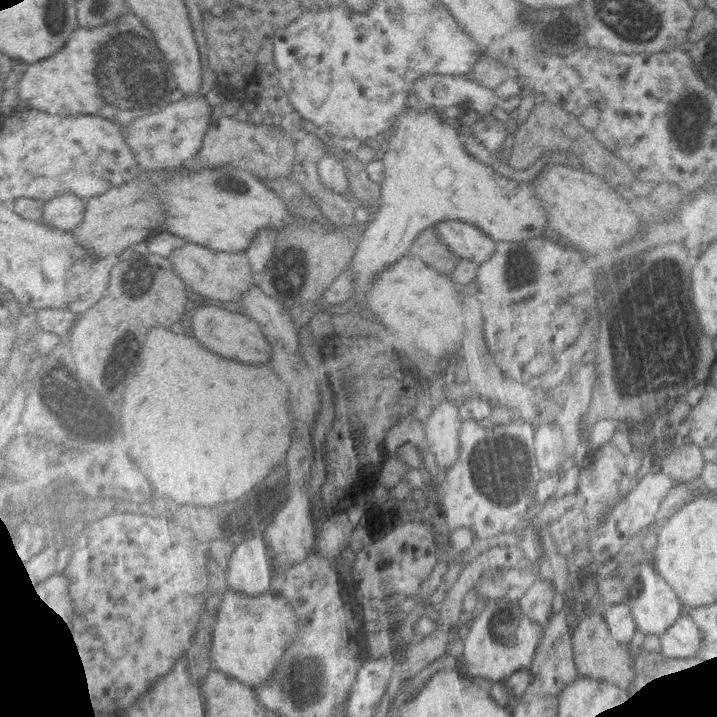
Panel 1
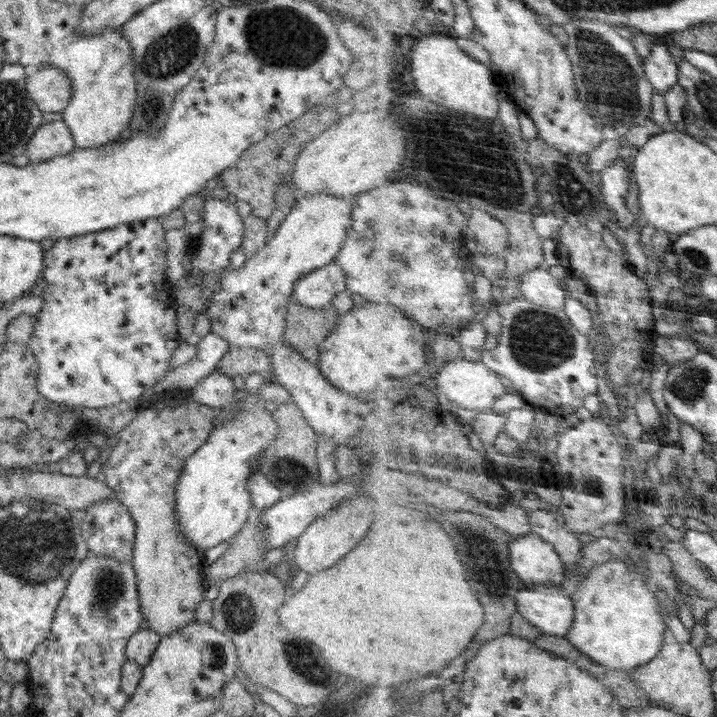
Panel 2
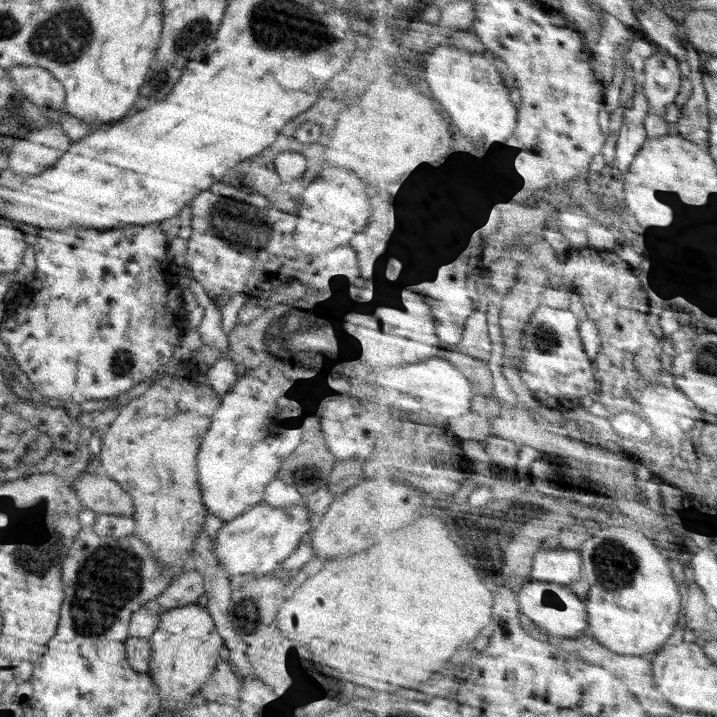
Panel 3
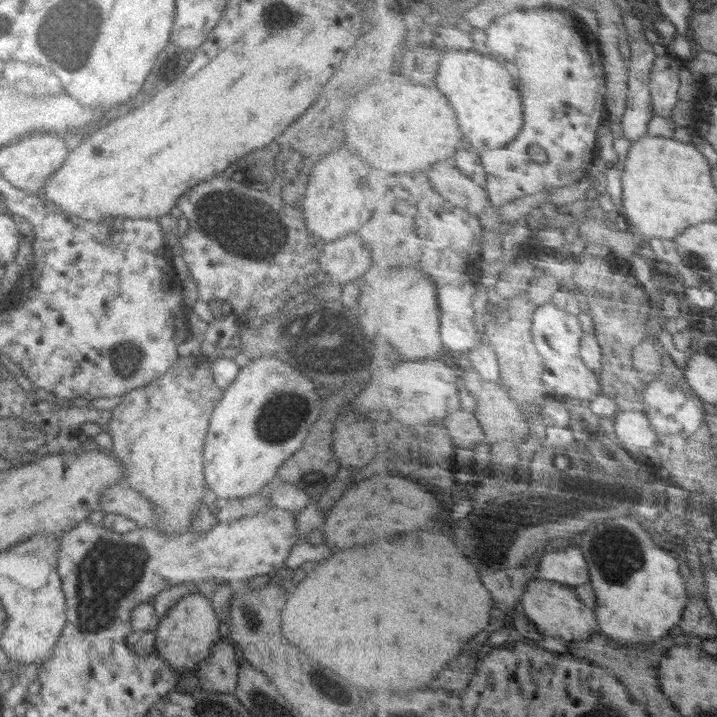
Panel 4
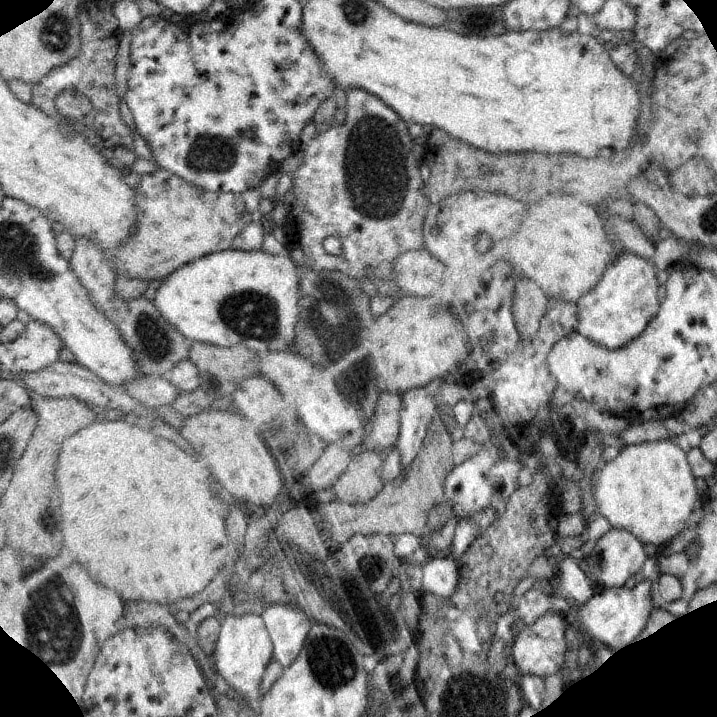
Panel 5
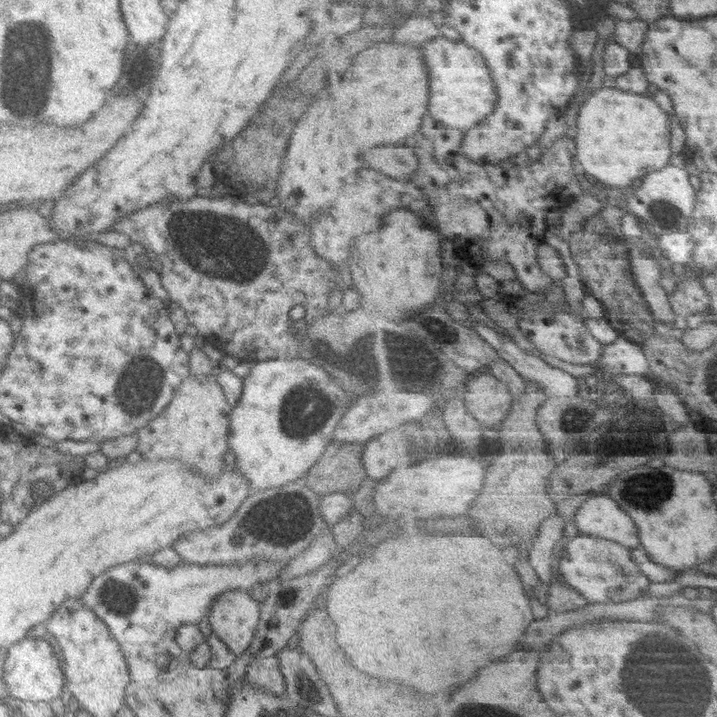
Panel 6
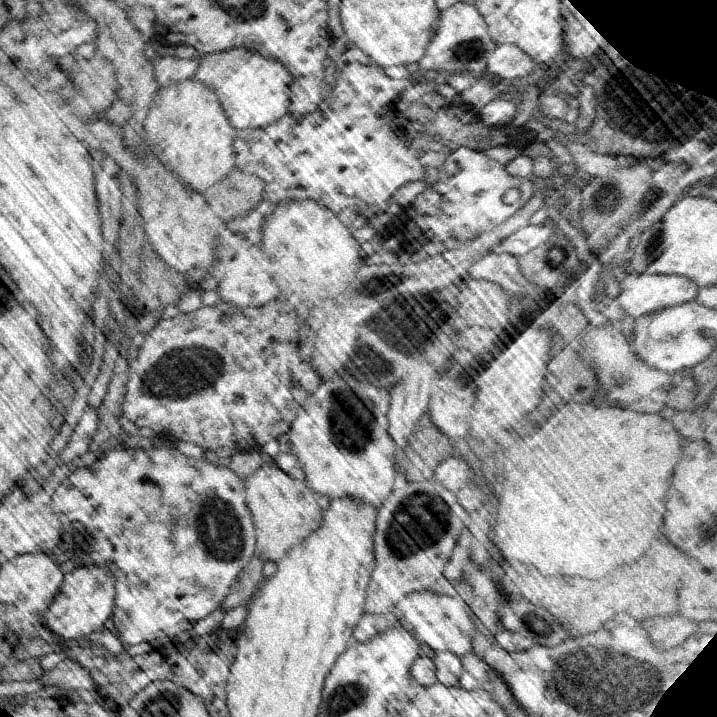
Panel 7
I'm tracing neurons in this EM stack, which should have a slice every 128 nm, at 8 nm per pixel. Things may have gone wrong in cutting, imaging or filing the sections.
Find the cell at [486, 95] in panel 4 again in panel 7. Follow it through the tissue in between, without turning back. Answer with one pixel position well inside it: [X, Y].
[256, 88]

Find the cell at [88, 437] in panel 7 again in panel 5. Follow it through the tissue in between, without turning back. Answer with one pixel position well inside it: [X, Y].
[360, 182]

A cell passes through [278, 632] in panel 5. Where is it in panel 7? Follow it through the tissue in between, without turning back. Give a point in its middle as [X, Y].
[641, 292]

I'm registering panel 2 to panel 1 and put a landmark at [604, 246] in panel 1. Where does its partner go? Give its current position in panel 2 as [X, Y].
[368, 165]

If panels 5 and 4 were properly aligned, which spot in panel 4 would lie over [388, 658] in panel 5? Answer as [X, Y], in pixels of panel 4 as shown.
[648, 495]

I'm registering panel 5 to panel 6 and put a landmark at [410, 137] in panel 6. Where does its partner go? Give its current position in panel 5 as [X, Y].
[555, 294]

